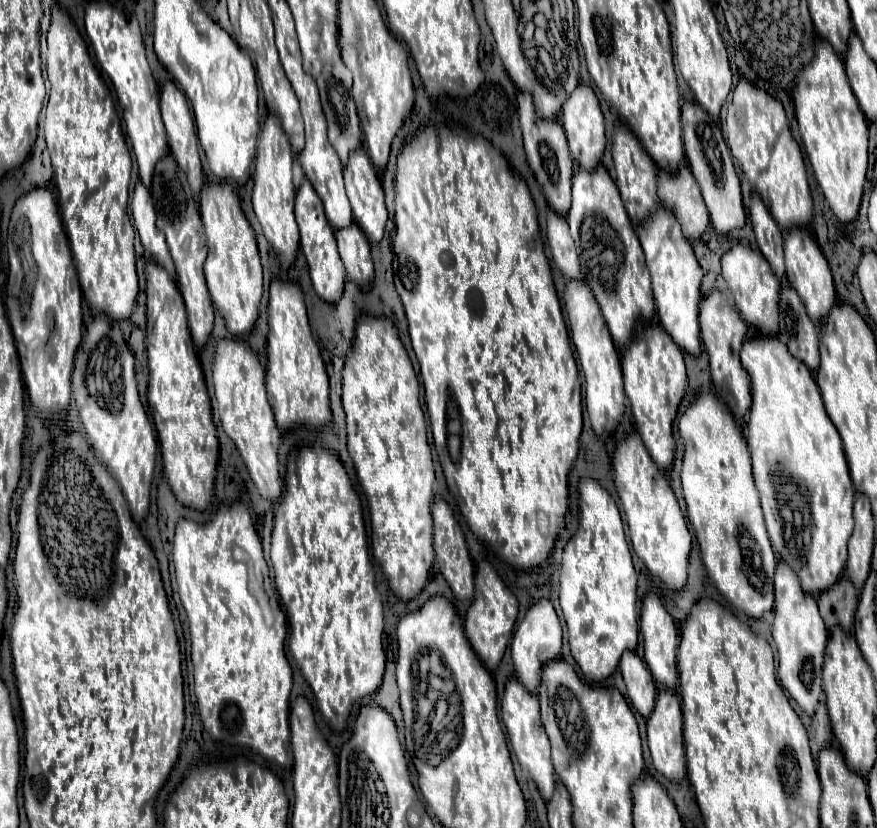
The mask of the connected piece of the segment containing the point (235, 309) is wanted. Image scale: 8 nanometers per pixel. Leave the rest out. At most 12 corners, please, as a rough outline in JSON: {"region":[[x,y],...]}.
{"region":[[204,185],[204,275],[232,335],[262,299],[254,229],[234,189]]}

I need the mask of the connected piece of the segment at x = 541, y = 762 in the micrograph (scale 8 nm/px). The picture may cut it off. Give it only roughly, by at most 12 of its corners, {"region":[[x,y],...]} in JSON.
{"region":[[506,681],[502,721],[542,797],[554,791],[538,697]]}

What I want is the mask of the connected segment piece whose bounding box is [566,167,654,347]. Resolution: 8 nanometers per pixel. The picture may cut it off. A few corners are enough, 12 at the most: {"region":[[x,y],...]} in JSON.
{"region":[[580,167],[566,219],[582,277],[622,347],[654,297],[604,167]]}

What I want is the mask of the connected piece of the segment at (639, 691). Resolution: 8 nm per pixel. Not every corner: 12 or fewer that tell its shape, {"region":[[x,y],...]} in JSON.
{"region":[[634,651],[620,659],[632,705],[648,717],[656,683]]}

